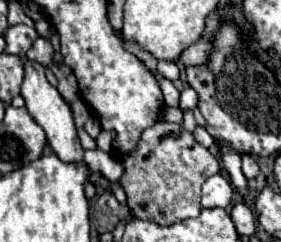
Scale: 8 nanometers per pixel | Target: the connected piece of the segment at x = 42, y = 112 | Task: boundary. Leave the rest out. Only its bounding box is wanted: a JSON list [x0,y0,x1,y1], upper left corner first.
[21,57,85,165]

